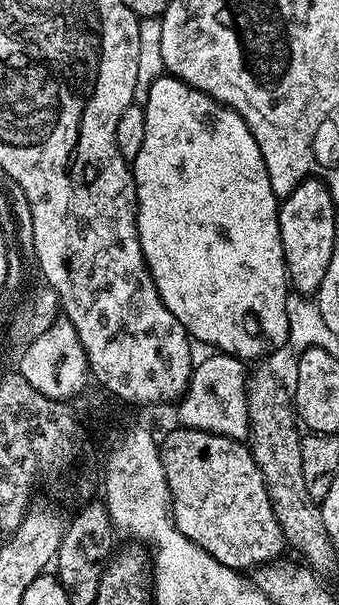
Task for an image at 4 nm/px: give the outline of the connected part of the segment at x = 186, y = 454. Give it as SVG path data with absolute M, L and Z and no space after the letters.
M174 427L166 438L161 438L160 448L164 475L170 488L174 525L189 541L208 551L212 559L228 566L229 569L239 571L253 570L283 556L282 528L280 523L276 523L264 475L260 467L256 467L249 448L243 442L233 441L230 437L221 437L215 433L205 433L199 429Z

